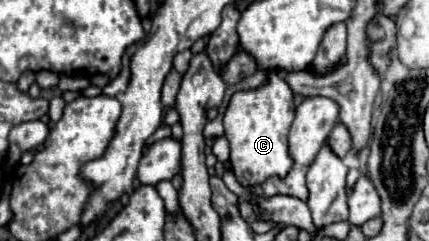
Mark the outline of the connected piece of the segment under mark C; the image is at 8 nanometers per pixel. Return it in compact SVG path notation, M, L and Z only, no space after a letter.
M271 72L267 82L259 88L235 92L229 100L229 106L223 114L225 138L231 146L231 164L237 180L243 186L261 184L271 176L285 176L293 166L293 160L287 152L287 132L295 118L293 92L289 84L277 74Z

